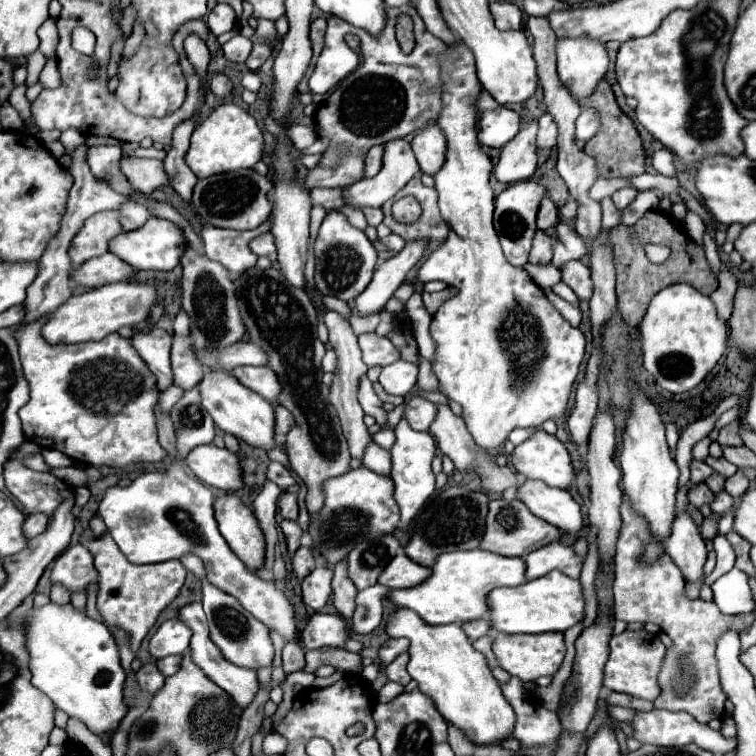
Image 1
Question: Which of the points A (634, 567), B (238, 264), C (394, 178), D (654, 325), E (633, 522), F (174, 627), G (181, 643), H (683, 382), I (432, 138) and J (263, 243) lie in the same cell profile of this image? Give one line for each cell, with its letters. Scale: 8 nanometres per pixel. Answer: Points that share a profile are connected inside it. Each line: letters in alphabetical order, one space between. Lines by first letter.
A E
B
C
D H
F G
I
J

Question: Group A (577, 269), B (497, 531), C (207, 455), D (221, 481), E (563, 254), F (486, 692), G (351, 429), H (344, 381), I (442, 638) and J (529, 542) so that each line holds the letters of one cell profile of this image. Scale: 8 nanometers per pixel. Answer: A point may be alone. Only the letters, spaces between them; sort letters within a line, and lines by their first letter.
A
B J
C D
E
F I
G H

